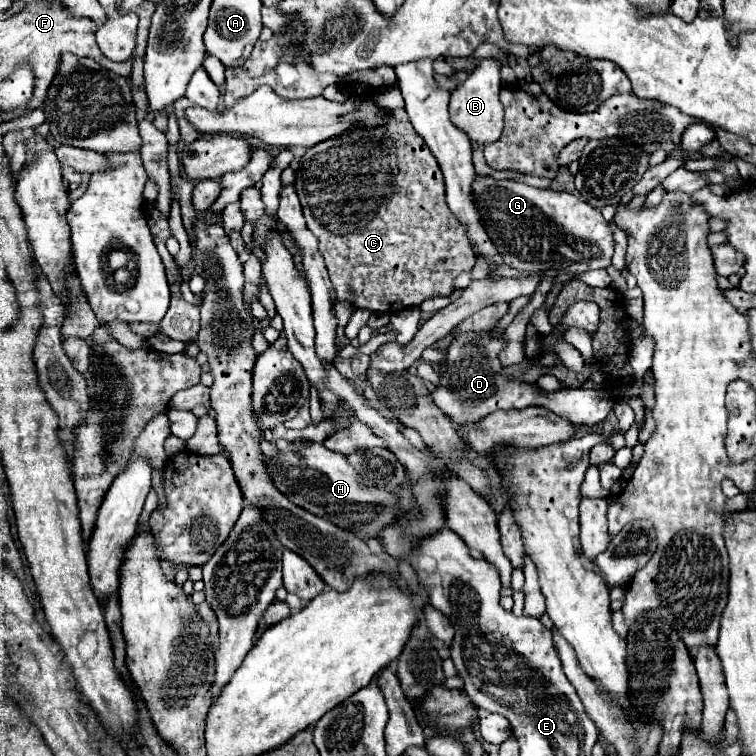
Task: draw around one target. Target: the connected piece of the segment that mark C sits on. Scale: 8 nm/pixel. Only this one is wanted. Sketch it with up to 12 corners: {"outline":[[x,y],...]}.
{"outline":[[388,115],[294,181],[336,303],[398,313],[474,267],[436,157]]}

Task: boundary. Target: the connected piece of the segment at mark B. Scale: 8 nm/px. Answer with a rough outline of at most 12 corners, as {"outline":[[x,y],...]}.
{"outline":[[482,59],[452,91],[450,119],[472,143],[502,133],[504,59]]}

